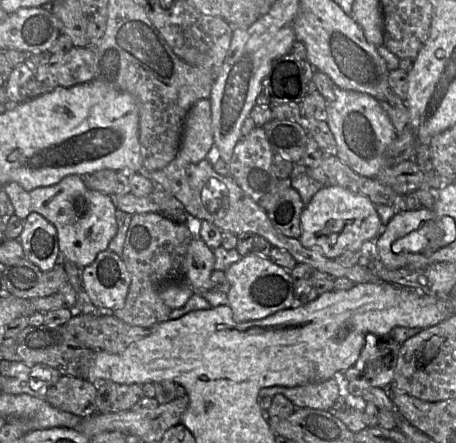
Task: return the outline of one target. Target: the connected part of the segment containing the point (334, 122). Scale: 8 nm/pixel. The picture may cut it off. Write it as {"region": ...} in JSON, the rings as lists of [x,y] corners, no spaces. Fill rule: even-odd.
{"region":[[[335,84],[333,90],[335,98],[327,102],[326,121],[335,139],[336,155],[357,174],[368,178],[375,178],[385,167],[385,153],[397,136],[394,126],[380,106],[379,101],[373,96],[358,91],[341,89]]]}

